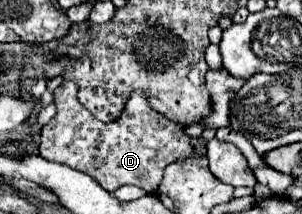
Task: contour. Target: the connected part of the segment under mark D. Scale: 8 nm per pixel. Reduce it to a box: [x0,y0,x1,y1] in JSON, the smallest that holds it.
[40,81,206,193]

